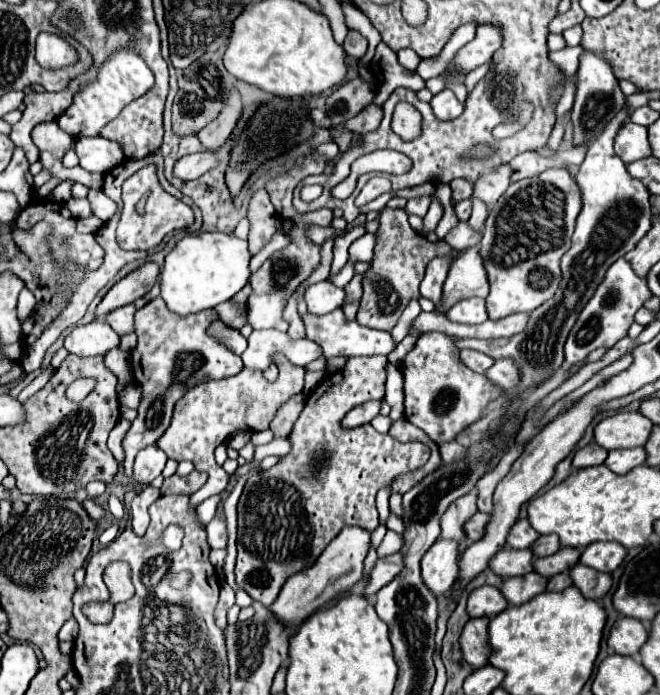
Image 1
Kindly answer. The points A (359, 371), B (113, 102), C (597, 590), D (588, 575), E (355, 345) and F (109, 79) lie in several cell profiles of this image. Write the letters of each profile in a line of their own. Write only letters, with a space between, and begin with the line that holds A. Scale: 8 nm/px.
A
B F
C D
E

